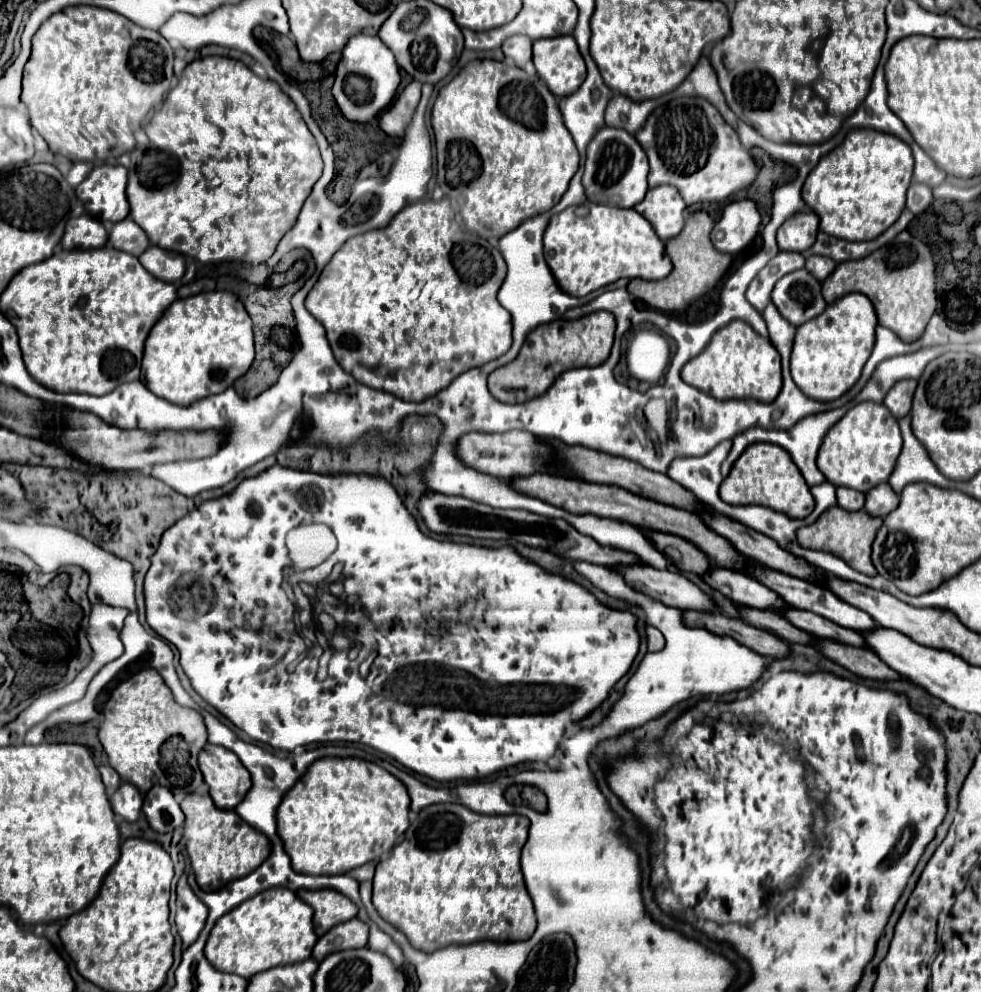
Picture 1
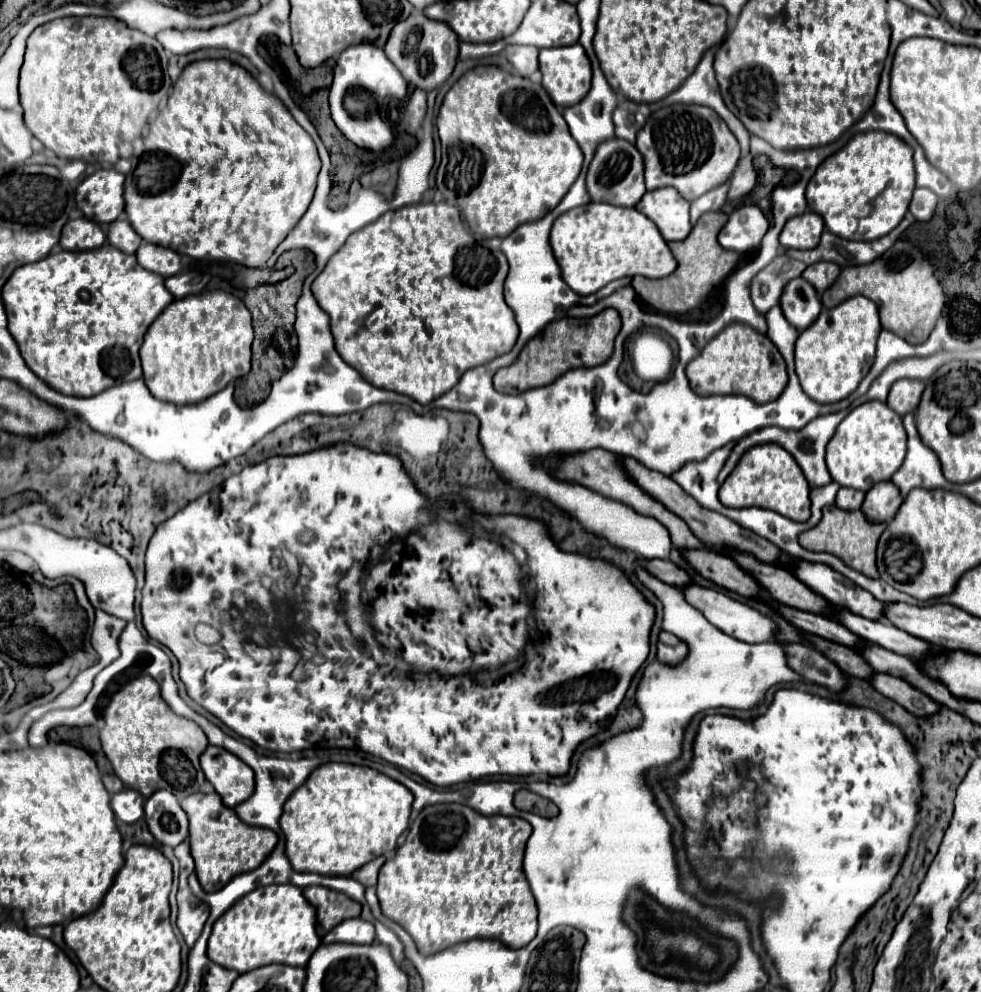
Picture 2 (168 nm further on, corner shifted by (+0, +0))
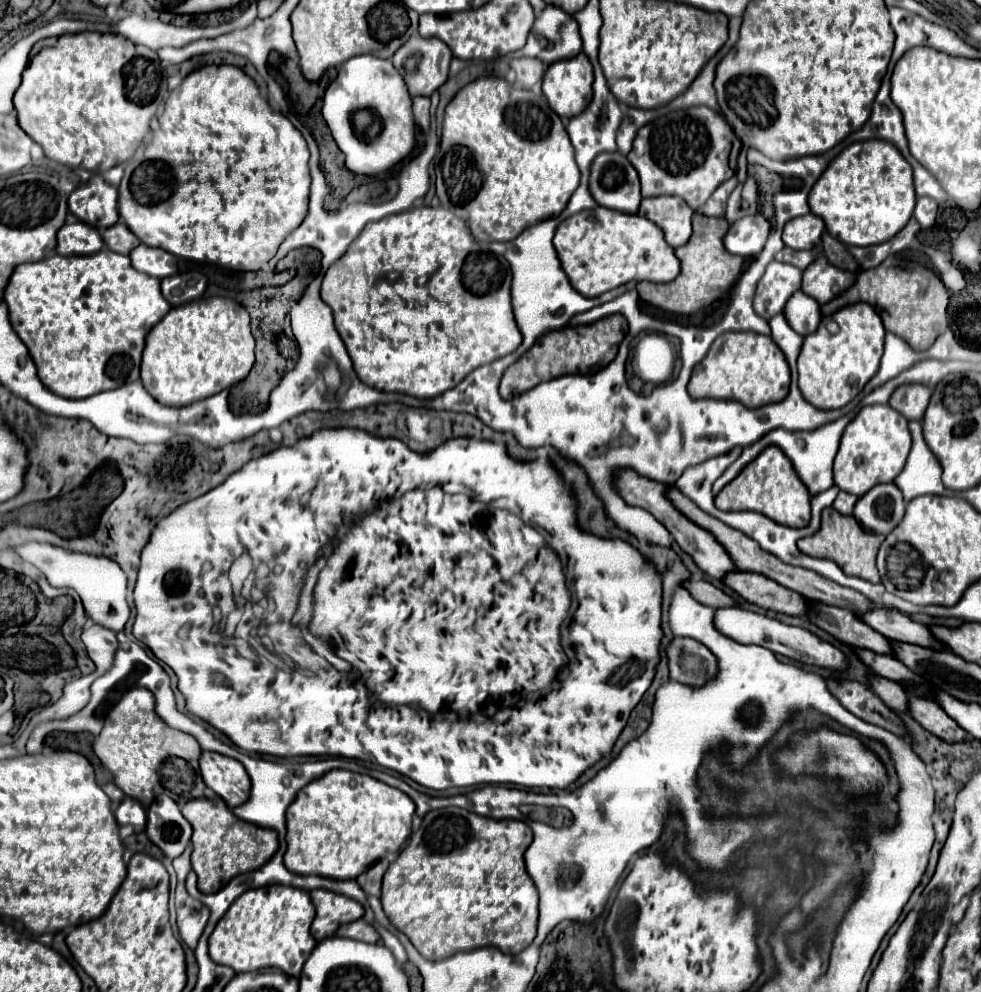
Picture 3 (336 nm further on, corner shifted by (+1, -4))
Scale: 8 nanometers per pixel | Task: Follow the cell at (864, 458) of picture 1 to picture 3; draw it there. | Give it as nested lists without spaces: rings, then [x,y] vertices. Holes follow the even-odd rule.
[[[889,405],[863,407],[859,415],[847,425],[841,437],[839,453],[833,467],[835,485],[841,491],[861,497],[877,483],[891,483],[903,471],[911,449],[911,433],[907,423],[909,421]]]

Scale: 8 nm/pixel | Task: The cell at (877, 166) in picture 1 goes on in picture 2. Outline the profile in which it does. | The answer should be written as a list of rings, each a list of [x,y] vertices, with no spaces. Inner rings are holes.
[[[870,131],[870,133],[854,135],[854,139],[844,149],[830,155],[816,169],[806,189],[806,201],[808,201],[808,207],[824,219],[824,225],[830,233],[850,241],[874,241],[890,233],[902,221],[902,217],[908,211],[912,191],[914,191],[912,149],[892,133]]]

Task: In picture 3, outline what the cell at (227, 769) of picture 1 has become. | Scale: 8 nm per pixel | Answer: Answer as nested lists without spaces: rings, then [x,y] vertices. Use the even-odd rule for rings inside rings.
[[[203,751],[199,765],[205,785],[223,797],[231,809],[243,805],[249,799],[251,781],[245,767],[237,759],[215,751]]]

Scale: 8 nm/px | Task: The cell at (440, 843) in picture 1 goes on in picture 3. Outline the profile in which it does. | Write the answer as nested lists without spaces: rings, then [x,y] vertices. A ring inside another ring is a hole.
[[[447,807],[429,811],[407,847],[383,876],[381,903],[391,923],[403,931],[415,949],[431,961],[459,951],[497,947],[503,953],[521,953],[537,931],[537,887],[525,871],[523,853],[531,845],[531,827],[515,819],[489,819],[467,809]]]

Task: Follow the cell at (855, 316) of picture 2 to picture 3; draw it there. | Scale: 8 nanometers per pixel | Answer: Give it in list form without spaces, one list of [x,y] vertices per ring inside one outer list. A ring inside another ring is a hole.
[[[855,303],[823,317],[819,329],[805,337],[797,359],[803,397],[819,409],[841,409],[847,405],[879,369],[885,333],[879,313],[869,303]]]

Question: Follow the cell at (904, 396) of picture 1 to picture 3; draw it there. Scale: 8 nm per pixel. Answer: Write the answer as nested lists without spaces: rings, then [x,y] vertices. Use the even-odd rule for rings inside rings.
[[[901,385],[891,395],[889,405],[909,421],[921,421],[931,399],[931,389],[925,385]]]

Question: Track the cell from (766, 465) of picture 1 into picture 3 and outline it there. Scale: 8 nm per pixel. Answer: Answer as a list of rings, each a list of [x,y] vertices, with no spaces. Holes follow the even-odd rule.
[[[767,447],[727,487],[721,489],[715,497],[715,507],[721,511],[757,511],[787,527],[807,527],[811,517],[809,499],[809,491],[801,483],[787,455],[779,447]]]

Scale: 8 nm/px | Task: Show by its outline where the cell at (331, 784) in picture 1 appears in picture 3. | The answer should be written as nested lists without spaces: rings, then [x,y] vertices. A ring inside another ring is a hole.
[[[341,769],[329,771],[323,777],[311,781],[307,787],[303,787],[299,791],[299,795],[295,797],[295,801],[287,809],[287,851],[285,851],[285,867],[289,871],[293,871],[293,873],[299,873],[299,875],[321,875],[321,877],[331,877],[331,879],[355,879],[367,867],[371,867],[375,861],[383,859],[387,853],[397,853],[403,847],[403,843],[411,835],[411,819],[413,819],[413,813],[415,813],[415,803],[403,791],[399,791],[395,787],[389,787],[389,785],[385,785],[385,783],[369,777],[369,775],[357,775],[357,779],[355,779],[353,773],[349,773],[349,771],[341,771]]]

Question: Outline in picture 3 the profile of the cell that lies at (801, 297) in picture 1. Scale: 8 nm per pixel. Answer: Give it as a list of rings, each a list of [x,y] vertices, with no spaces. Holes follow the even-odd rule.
[[[797,291],[785,305],[785,319],[799,335],[805,337],[819,327],[821,307],[819,303],[815,303],[815,299],[805,295],[803,291]]]

